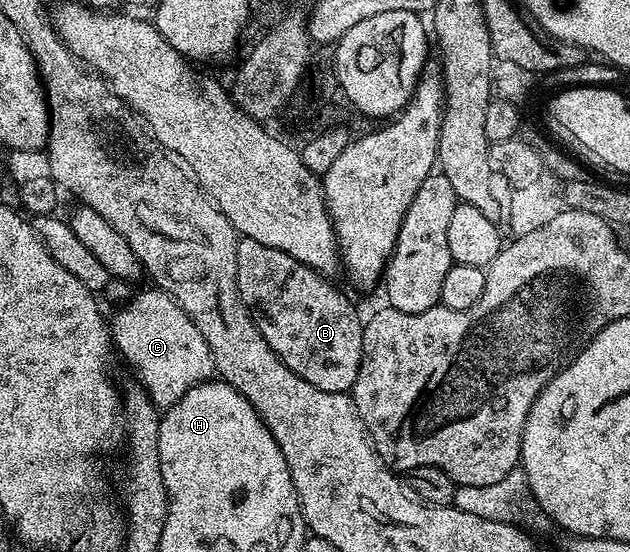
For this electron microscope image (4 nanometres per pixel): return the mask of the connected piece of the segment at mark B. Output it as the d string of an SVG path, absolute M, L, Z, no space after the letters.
M245 237L238 241L238 292L266 344L274 348L274 352L284 361L286 368L290 368L290 372L314 384L314 388L322 388L322 392L348 394L362 364L364 322L356 315L351 300L328 282L331 281L325 275L294 260L294 256L286 256L286 252L278 252L278 248L266 248L266 244L258 244L258 240Z

